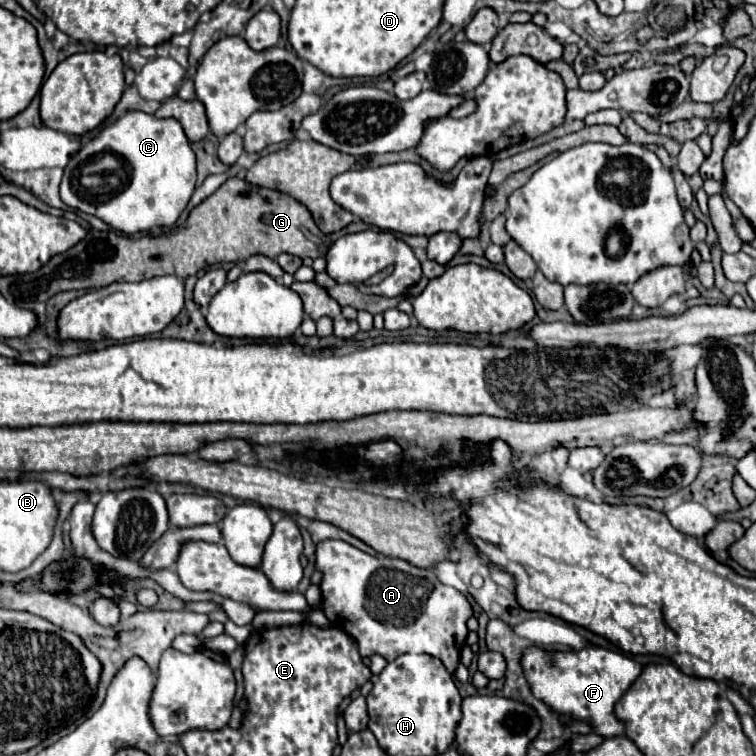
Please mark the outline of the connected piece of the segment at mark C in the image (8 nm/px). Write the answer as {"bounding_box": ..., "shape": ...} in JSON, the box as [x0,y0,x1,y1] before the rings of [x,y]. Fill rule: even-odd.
{"bounding_box":[61,111,195,235],"shape":[[[129,111],[101,129],[71,157],[61,181],[61,201],[131,235],[149,231],[151,227],[173,225],[193,195],[195,179],[195,153],[189,147],[181,123],[177,119],[159,119],[143,111]],[[105,153],[115,157],[115,171],[123,171],[123,183],[107,195],[95,195],[81,185],[79,177],[97,173],[97,169],[103,167],[99,161],[103,161]]]}

